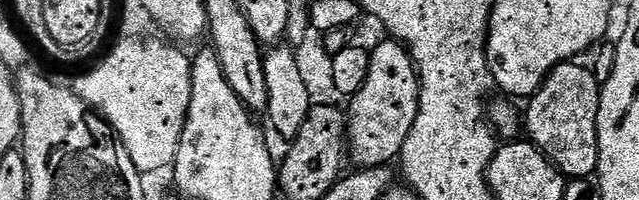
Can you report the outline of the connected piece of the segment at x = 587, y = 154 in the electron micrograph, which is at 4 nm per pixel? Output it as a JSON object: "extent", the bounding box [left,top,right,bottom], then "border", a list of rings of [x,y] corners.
{"extent":[524,61,601,180],"border":[[[574,61],[564,62],[548,73],[543,87],[529,98],[528,109],[524,111],[525,132],[531,144],[536,146],[548,160],[567,178],[583,180],[596,173],[597,163],[600,161],[597,137],[598,107],[600,106],[601,84],[595,78],[593,70],[576,65]]]}

